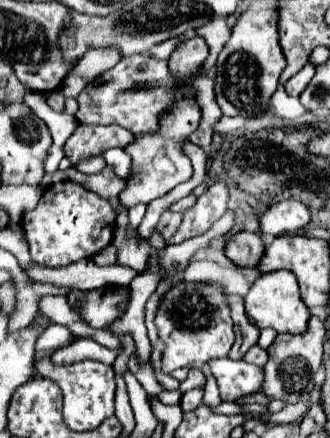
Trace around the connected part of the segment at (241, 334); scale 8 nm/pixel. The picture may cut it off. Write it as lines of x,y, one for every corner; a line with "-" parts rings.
227,295
227,301
231,305
231,317
235,321
235,343
229,351
229,359
243,359
247,349
257,343
259,329
249,321
245,309
243,309
243,299
237,295

